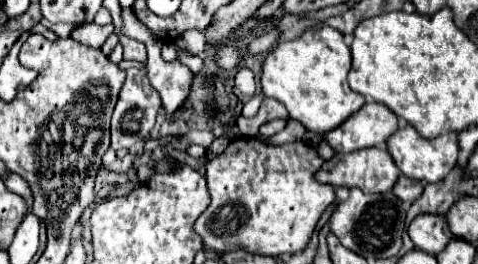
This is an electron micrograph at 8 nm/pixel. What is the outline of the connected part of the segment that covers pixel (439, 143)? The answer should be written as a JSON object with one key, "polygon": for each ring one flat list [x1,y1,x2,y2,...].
{"polygon":[[403,125,399,127,389,141,385,141,385,147,389,151,389,155,393,157,395,165,399,167,399,171,407,177,425,181,425,183,437,183,443,177,447,177,447,173,455,167,457,163,457,153,459,153,459,145,457,145,457,133,443,133,441,137,435,139,425,139,421,137,411,125]]}

